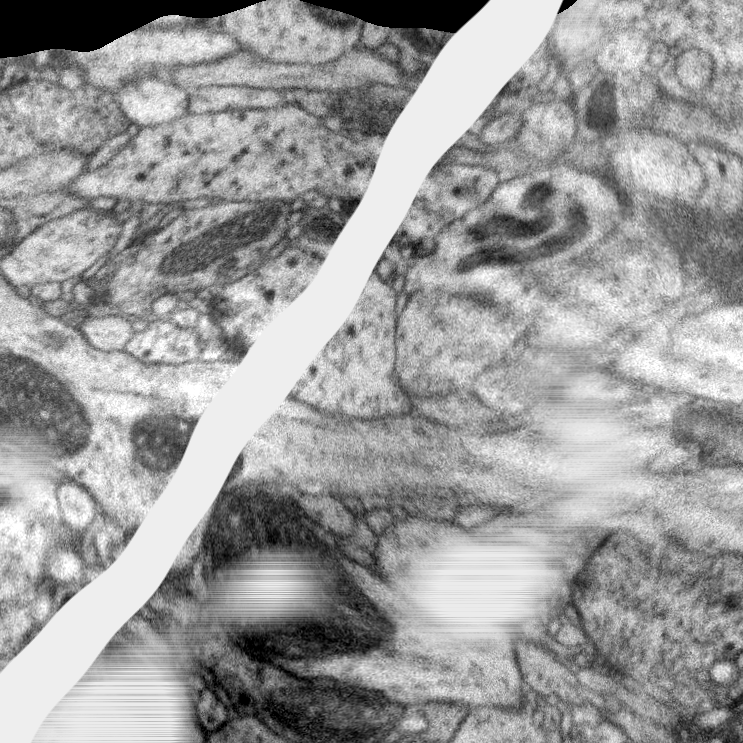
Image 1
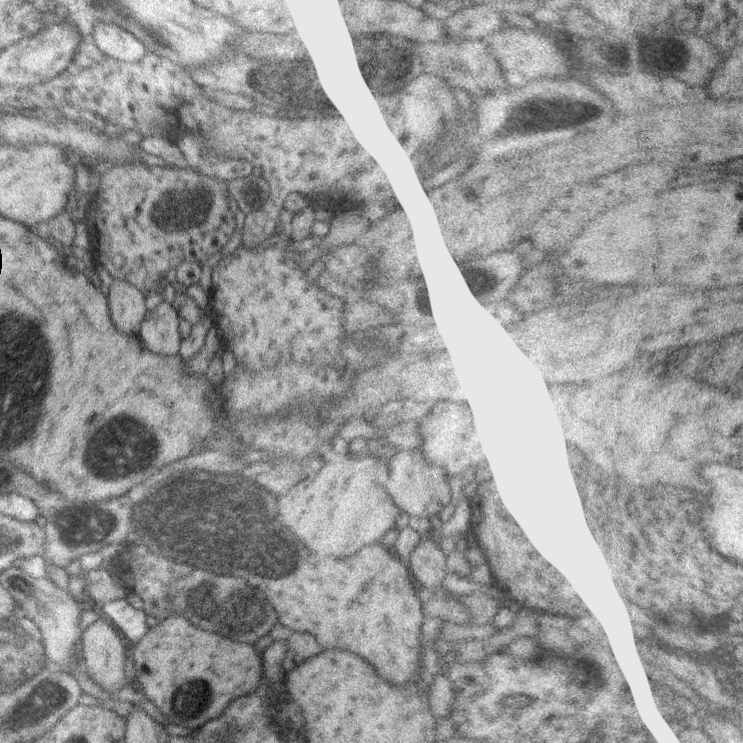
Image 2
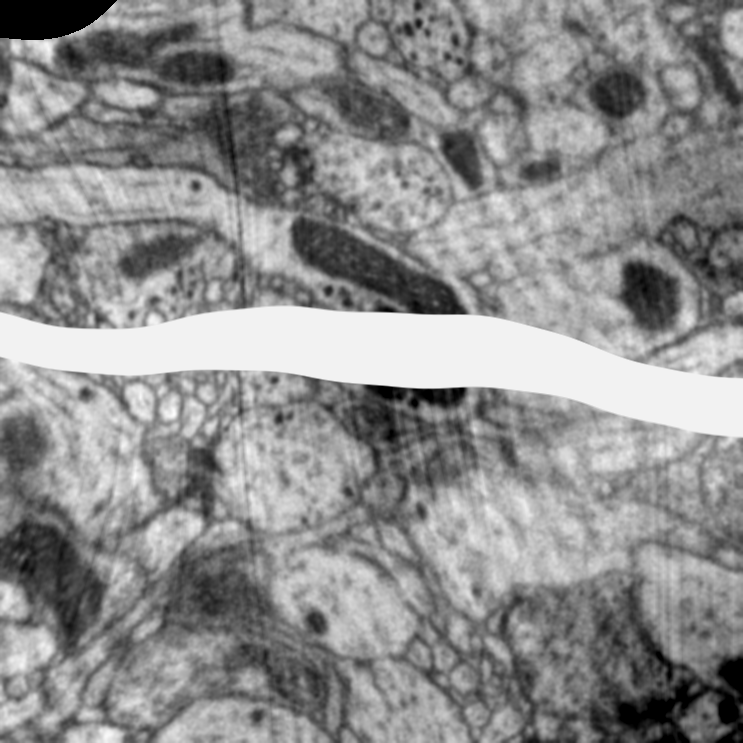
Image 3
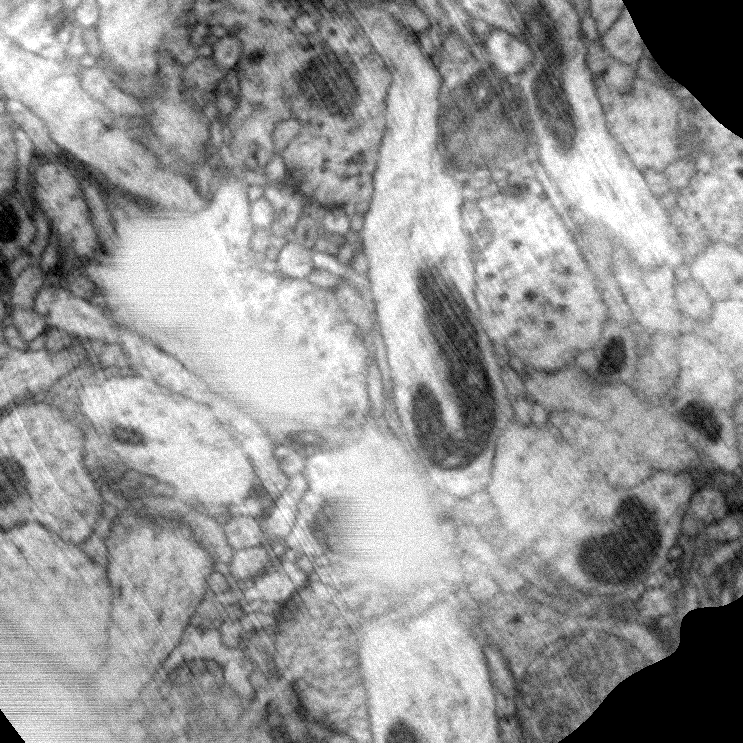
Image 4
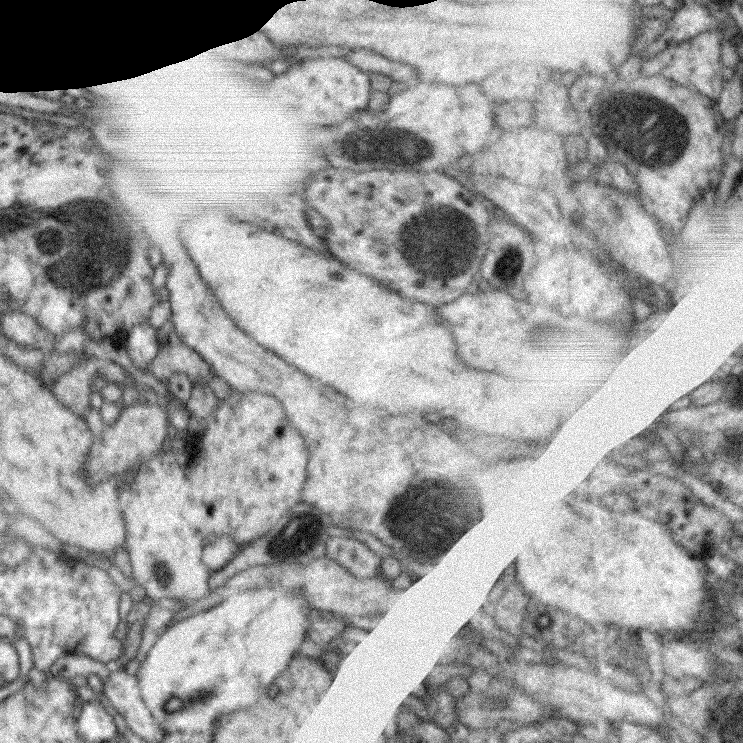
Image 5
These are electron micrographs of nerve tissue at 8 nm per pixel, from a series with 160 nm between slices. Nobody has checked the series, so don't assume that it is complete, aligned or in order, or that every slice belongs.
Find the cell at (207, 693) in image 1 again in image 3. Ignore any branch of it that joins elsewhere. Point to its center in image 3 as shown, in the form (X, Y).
(92, 740)

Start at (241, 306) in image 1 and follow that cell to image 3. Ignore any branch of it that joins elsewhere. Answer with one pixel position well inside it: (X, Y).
(265, 381)

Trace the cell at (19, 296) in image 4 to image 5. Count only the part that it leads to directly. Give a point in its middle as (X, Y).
(121, 689)

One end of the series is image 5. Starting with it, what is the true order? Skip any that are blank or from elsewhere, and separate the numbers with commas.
5, 4, 3, 2, 1

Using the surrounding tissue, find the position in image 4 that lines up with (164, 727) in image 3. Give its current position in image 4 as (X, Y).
(36, 393)

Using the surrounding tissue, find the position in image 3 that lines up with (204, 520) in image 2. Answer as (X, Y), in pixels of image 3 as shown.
(221, 581)

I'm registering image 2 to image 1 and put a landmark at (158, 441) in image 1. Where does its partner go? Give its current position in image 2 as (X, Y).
(118, 448)

